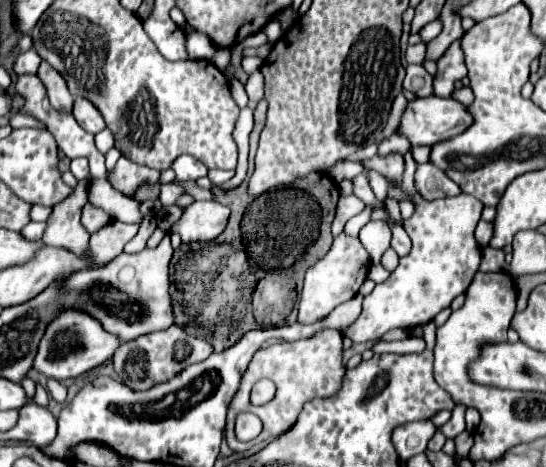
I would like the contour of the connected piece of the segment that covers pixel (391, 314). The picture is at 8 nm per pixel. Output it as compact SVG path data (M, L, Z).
M408 148L404 160L406 170L402 178L402 192L408 192L414 202L414 214L404 220L404 228L412 240L412 250L408 256L400 258L400 264L390 278L376 284L376 288L364 298L360 316L346 330L346 336L350 336L352 342L376 342L392 328L410 330L414 326L424 326L434 318L434 314L448 308L458 294L466 292L472 276L480 268L480 246L474 238L474 228L484 204L470 194L436 200L422 198L416 190L412 190L416 188L414 174L418 166L412 158L412 148Z

